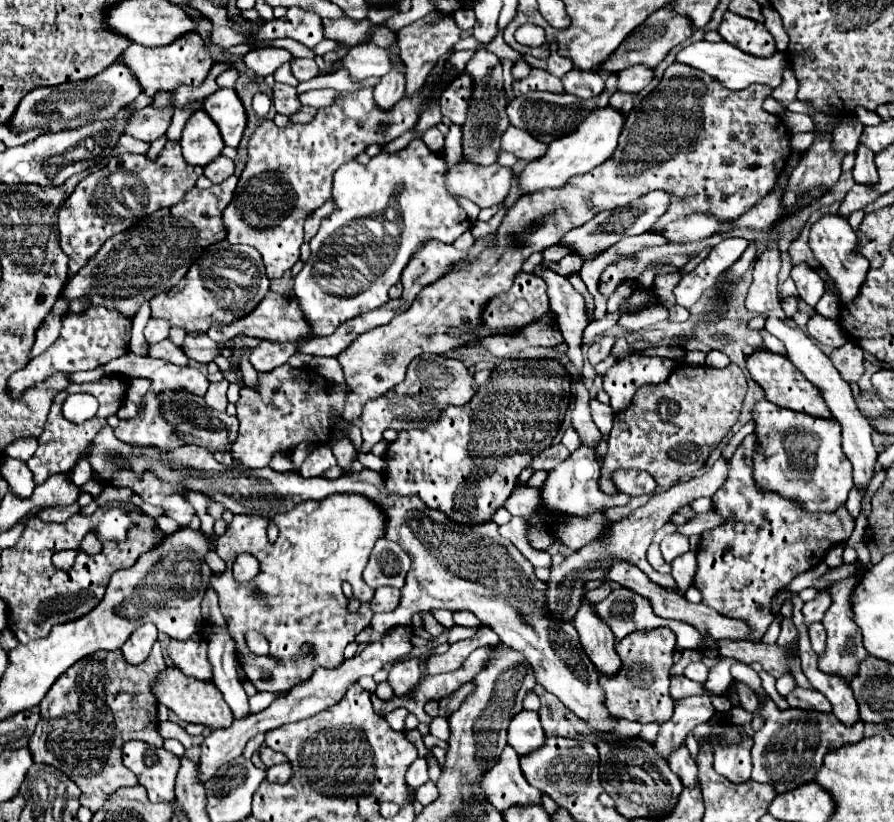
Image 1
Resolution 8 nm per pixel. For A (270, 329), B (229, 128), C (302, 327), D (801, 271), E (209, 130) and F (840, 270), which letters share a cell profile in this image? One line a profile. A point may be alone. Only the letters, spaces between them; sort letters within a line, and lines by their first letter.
A C
B
D
E
F

